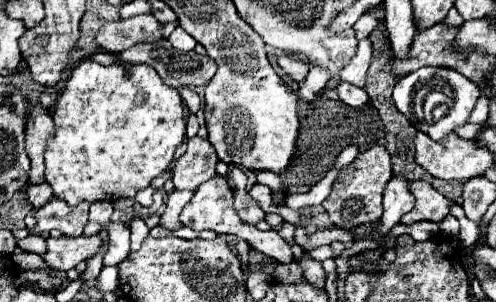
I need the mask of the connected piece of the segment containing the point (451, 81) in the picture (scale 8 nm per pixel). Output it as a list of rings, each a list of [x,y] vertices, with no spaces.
[[[421,67],[405,77],[399,79],[399,83],[393,89],[393,101],[395,107],[411,119],[411,123],[427,133],[433,141],[441,141],[447,133],[451,133],[455,127],[465,125],[467,117],[471,115],[477,99],[479,99],[479,87],[463,77],[461,73],[445,67]]]

